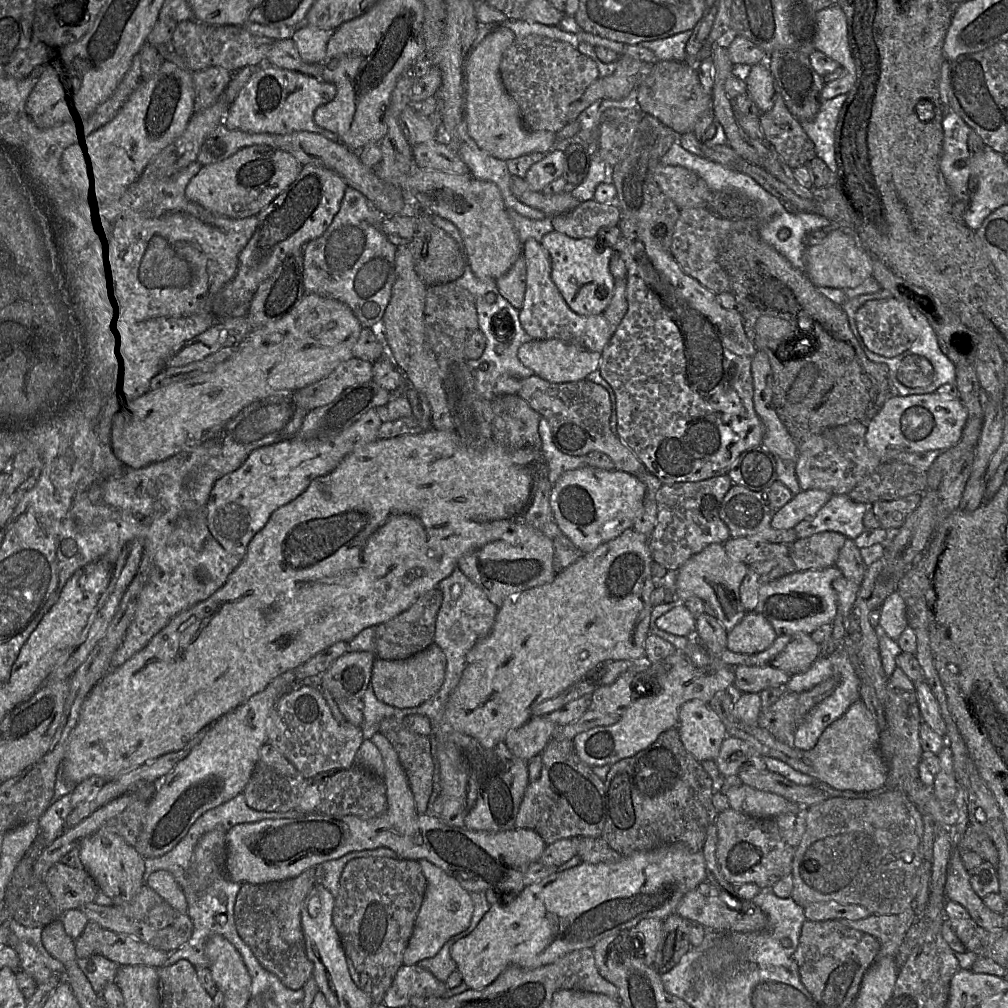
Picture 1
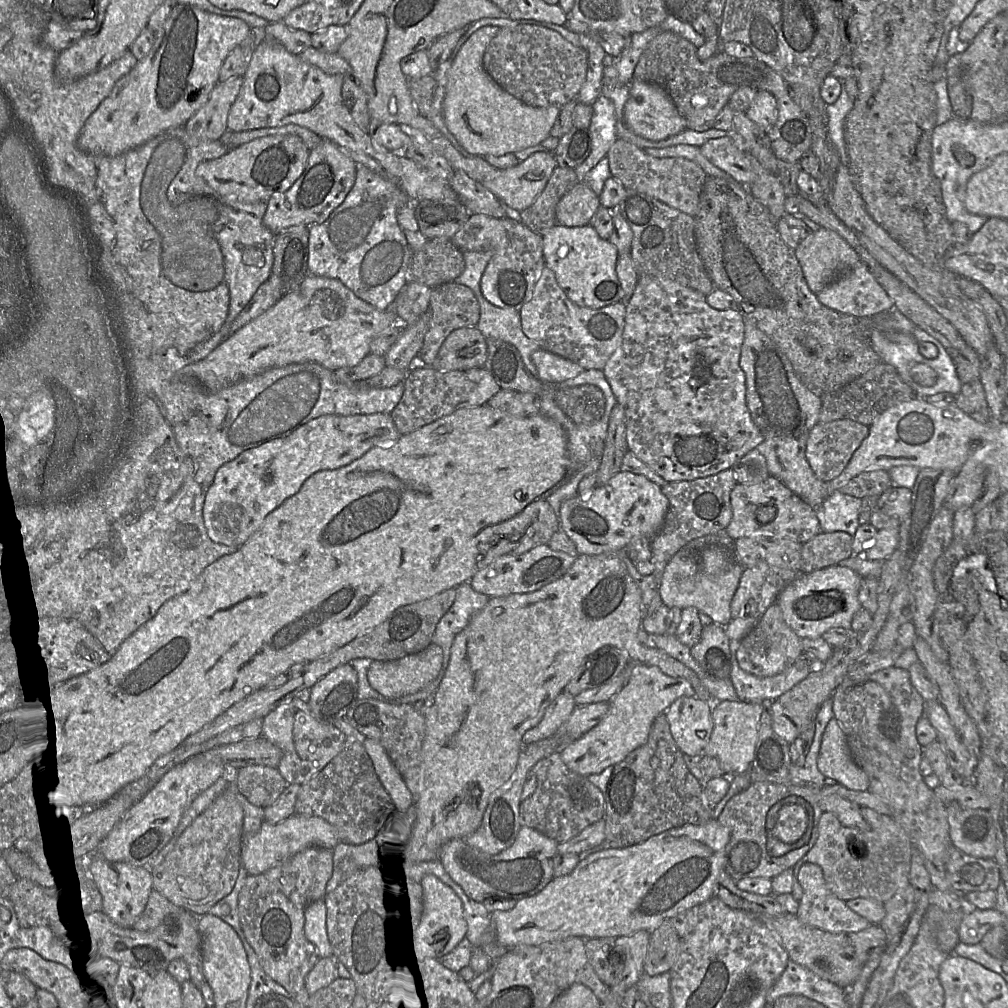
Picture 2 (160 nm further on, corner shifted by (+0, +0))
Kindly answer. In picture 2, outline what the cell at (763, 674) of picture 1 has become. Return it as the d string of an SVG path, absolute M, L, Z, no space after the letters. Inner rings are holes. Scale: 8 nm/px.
M775 603L759 618L756 626L740 641L736 657L742 670L758 677L773 676L794 664L803 653L802 638L785 622Z

